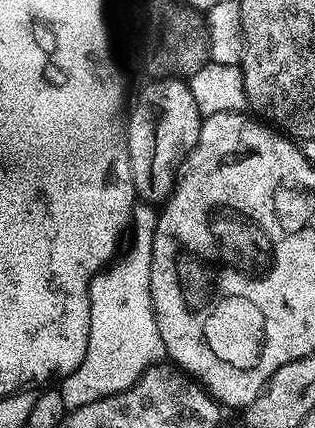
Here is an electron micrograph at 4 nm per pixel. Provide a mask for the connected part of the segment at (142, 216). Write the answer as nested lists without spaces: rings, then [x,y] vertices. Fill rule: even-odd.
[[[137,205],[133,209],[131,220],[131,236],[133,248],[126,253],[123,259],[118,258],[109,264],[104,271],[98,274],[89,287],[89,336],[87,337],[87,353],[75,369],[65,379],[60,380],[59,390],[63,397],[66,409],[82,407],[96,399],[114,395],[135,385],[137,378],[149,367],[160,364],[166,358],[163,337],[159,337],[159,325],[155,321],[153,302],[151,301],[151,245],[155,237],[155,225],[158,212],[149,205]]]

